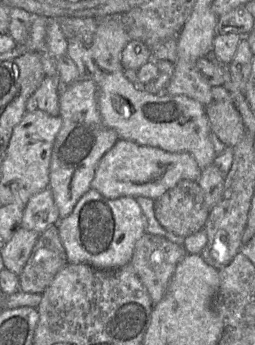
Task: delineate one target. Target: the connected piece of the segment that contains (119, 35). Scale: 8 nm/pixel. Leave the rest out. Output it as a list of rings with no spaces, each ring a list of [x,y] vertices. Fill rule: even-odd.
[[[96,18],[96,19],[103,19],[101,22],[98,23],[97,30],[93,36],[92,43],[87,45],[84,42],[82,42],[79,39],[68,39],[68,48],[67,48],[67,55],[71,58],[71,60],[76,63],[76,66],[79,71],[79,80],[92,80],[96,83],[97,86],[97,102],[98,107],[100,110],[100,114],[103,120],[103,123],[108,128],[111,128],[115,130],[119,136],[120,139],[126,139],[135,143],[138,143],[140,145],[145,146],[152,146],[156,148],[160,148],[162,150],[172,152],[172,153],[179,153],[179,152],[187,152],[190,153],[196,160],[197,164],[203,170],[207,166],[214,163],[216,153],[213,149],[213,144],[211,141],[211,128],[209,124],[209,119],[207,117],[206,113],[206,107],[202,105],[200,102],[187,97],[185,95],[170,95],[167,93],[158,93],[156,95],[147,93],[143,90],[142,87],[139,87],[138,85],[133,84],[125,75],[124,67],[122,65],[122,52],[129,42],[130,38],[127,33],[127,30],[125,26],[122,24],[122,22],[119,20],[119,18]]]

